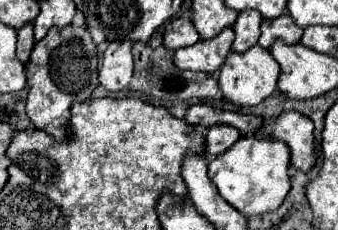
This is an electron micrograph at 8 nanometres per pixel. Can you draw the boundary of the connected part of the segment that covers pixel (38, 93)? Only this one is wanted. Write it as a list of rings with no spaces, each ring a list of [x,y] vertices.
[[[27,23],[25,27],[17,29],[17,57],[23,65],[27,65],[27,83],[29,83],[29,97],[27,97],[27,117],[31,123],[49,133],[51,137],[65,141],[69,129],[69,109],[75,101],[87,101],[97,81],[97,47],[91,41],[87,27],[53,27],[47,35],[35,43],[33,47],[33,25]]]

